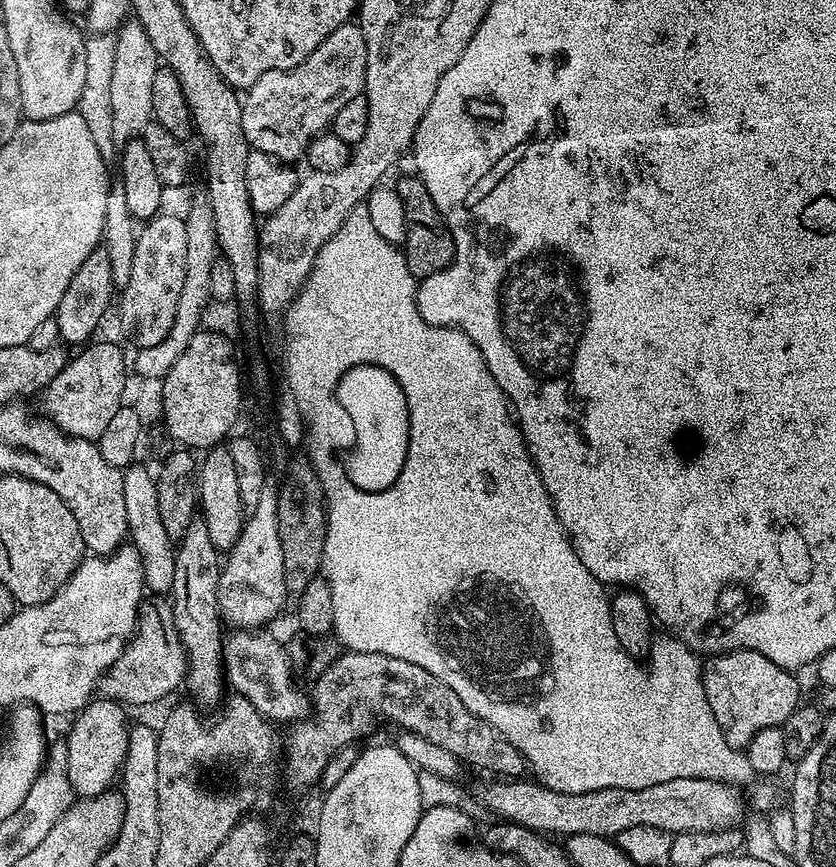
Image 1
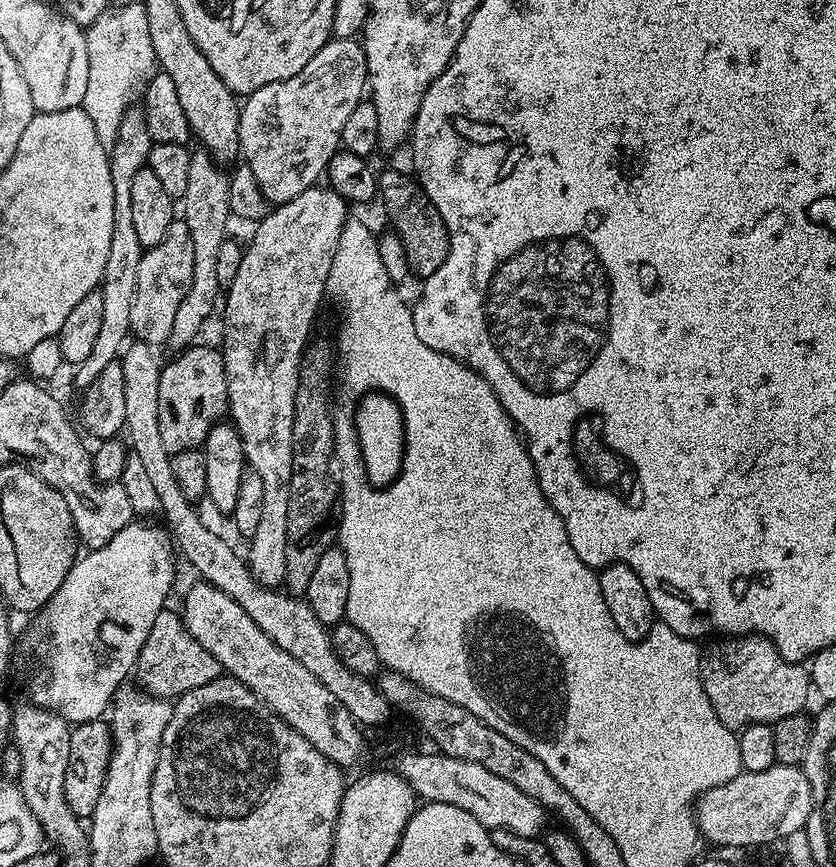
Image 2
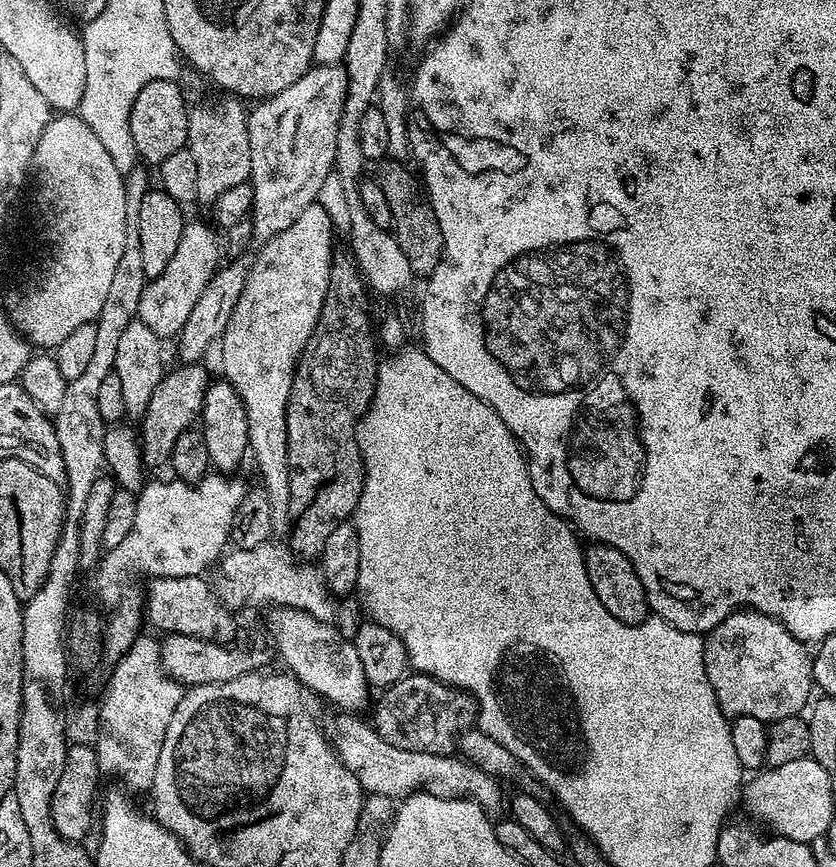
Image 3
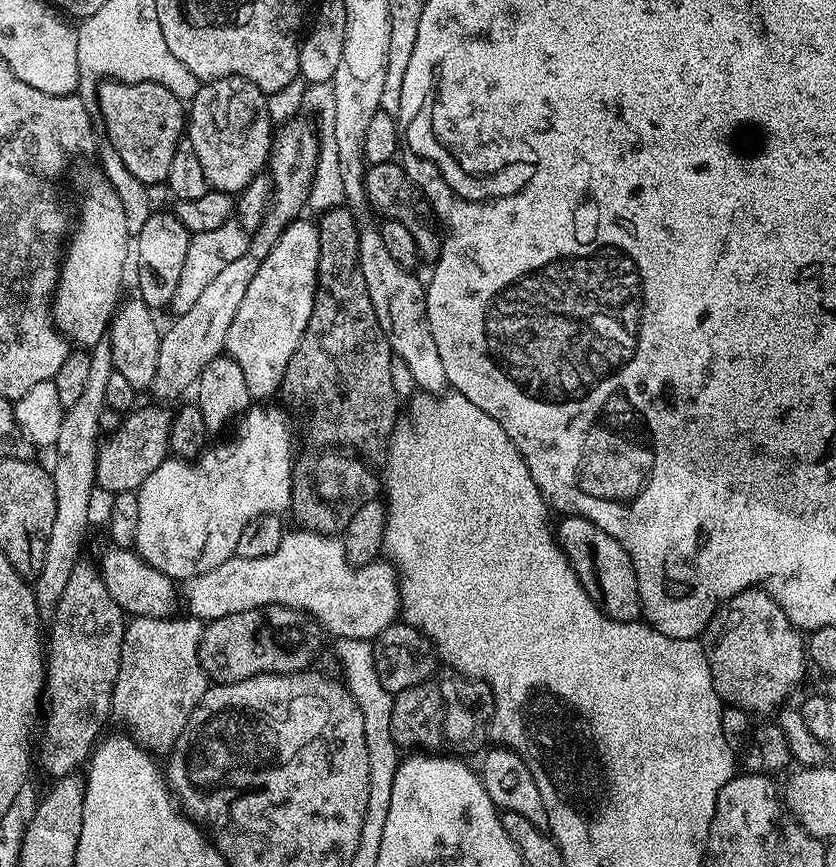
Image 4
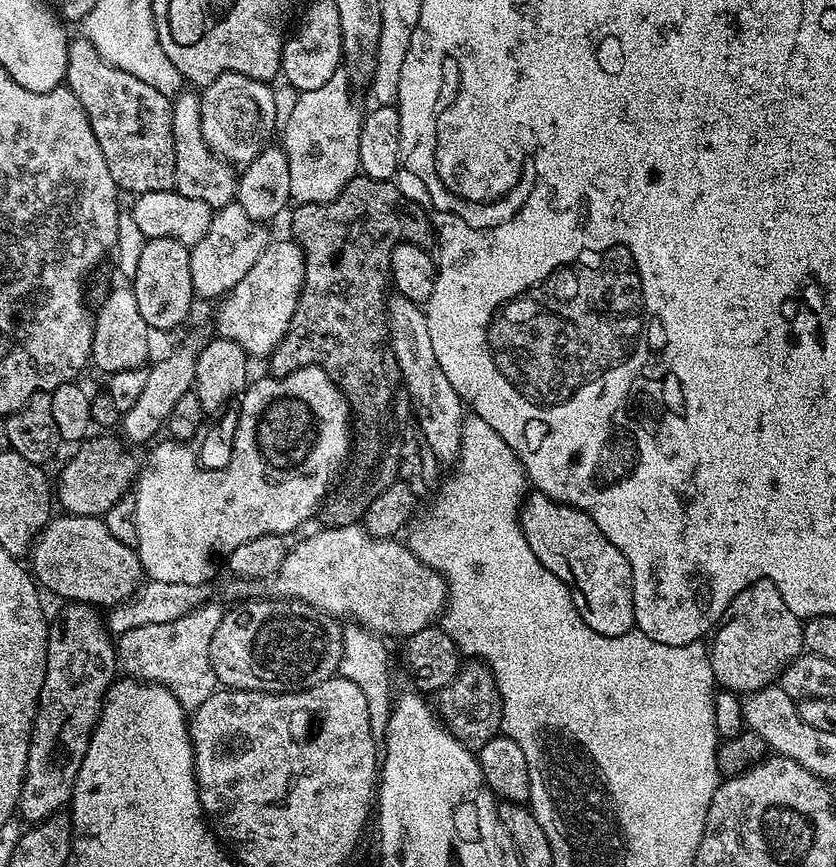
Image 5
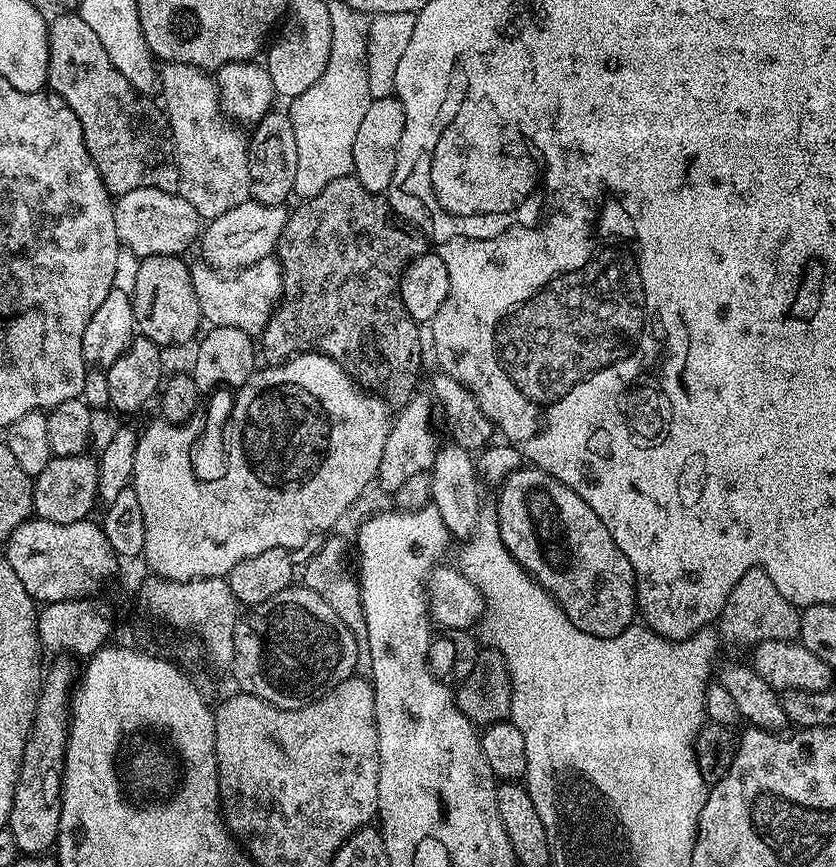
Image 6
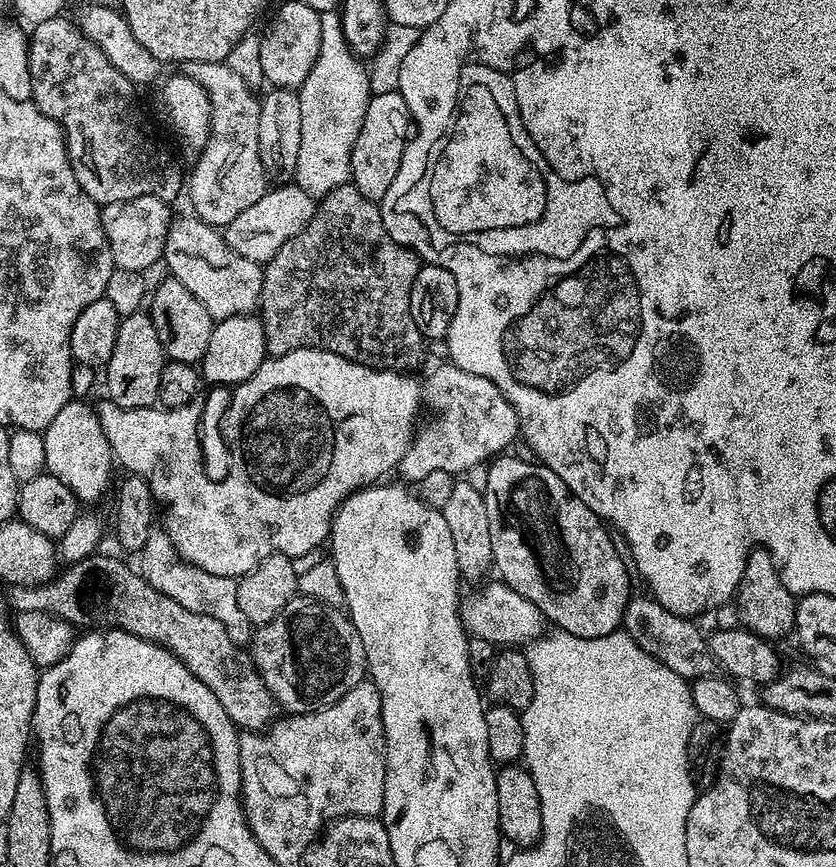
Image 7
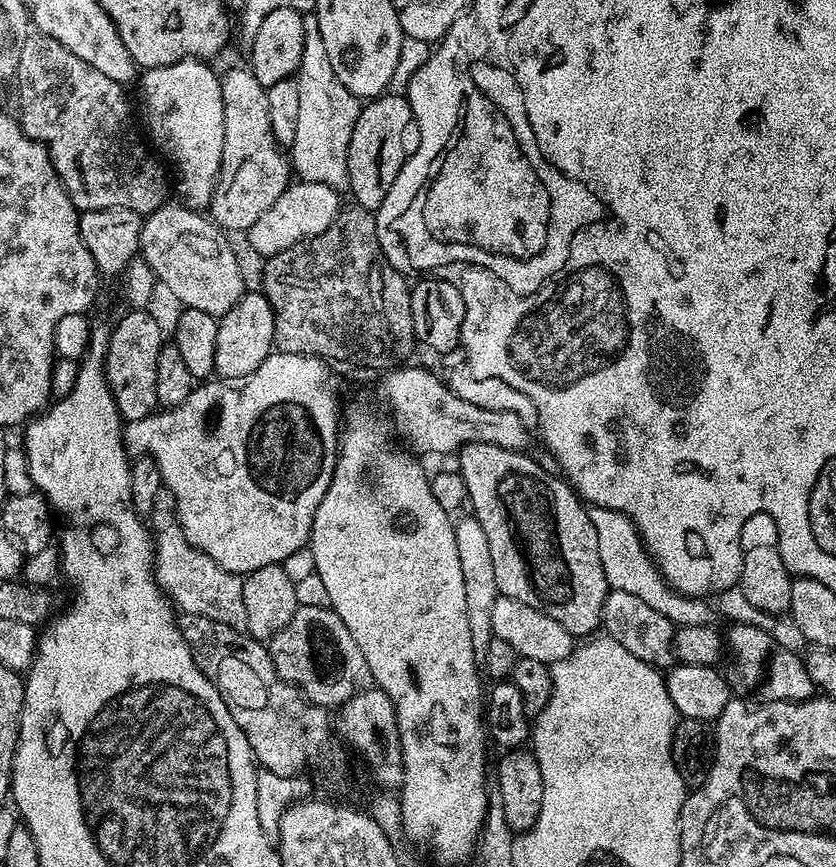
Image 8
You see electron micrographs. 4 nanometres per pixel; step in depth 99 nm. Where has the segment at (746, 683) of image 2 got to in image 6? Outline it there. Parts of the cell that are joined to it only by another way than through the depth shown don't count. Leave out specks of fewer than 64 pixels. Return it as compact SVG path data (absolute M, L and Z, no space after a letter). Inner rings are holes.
M751 568L738 578L738 586L730 590L726 606L720 612L718 632L732 644L755 646L764 640L790 640L800 635L800 612L786 598L763 568Z

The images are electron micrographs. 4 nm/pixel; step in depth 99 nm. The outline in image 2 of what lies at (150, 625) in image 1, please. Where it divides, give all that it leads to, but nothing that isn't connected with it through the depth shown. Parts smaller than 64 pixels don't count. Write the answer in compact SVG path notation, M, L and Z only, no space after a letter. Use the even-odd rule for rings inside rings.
M171 610L158 614L154 626L150 626L150 638L146 638L146 646L142 646L140 656L136 660L134 676L139 687L152 696L171 701L190 690L198 690L198 686L206 686L206 682L214 682L222 675L218 658L206 650L206 646L198 646L195 638L189 634L183 619Z

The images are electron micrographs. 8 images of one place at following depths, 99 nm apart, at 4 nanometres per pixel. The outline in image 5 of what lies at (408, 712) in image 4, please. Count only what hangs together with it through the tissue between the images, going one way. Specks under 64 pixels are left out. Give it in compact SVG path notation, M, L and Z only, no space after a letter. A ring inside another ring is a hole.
M483 662L465 663L460 673L445 688L435 693L434 707L448 729L470 749L478 750L486 746L490 738L501 735L504 703L494 674Z

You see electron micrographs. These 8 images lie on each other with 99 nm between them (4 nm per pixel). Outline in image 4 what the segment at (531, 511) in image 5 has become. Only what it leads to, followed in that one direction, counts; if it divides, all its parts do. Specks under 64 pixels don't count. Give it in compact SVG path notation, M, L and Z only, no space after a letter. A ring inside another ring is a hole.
M564 516L560 529L554 535L564 552L564 557L572 563L578 582L586 590L593 602L611 620L640 620L642 609L638 594L638 578L630 562L630 554L606 530L598 530L594 522L581 516Z

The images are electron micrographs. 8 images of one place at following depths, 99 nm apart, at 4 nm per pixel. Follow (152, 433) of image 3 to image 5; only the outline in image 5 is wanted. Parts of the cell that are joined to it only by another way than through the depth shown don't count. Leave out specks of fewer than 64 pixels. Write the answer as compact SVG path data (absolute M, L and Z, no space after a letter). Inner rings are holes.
M95 434L75 445L76 453L64 464L60 477L54 480L54 500L70 516L99 516L103 518L118 502L118 498L129 495L142 467L141 457L136 457L123 439L115 440L112 434Z

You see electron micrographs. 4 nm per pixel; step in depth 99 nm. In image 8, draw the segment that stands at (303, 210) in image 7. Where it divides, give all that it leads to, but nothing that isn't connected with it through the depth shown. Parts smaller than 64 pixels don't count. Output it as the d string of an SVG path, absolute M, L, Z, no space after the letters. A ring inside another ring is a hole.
M300 180L289 183L286 191L278 198L278 202L274 202L274 206L270 206L270 210L266 210L266 214L262 214L254 222L254 226L248 229L246 239L249 246L260 255L260 258L267 258L298 242L322 234L322 230L326 230L326 226L334 223L337 214L342 211L340 195L337 189L318 182Z

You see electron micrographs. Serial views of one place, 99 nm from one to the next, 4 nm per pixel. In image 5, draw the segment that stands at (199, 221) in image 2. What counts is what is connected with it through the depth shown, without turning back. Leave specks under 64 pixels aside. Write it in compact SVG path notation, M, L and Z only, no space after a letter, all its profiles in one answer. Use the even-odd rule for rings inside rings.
M227 72L214 82L210 82L199 93L200 117L202 118L202 136L206 138L206 146L215 156L225 160L233 166L243 166L254 162L258 154L269 143L272 131L277 131L278 116L276 120L276 96L271 92L269 85L263 80L255 80L246 74Z

